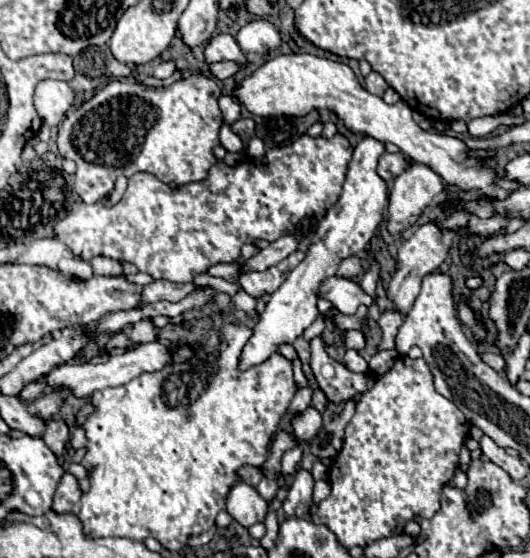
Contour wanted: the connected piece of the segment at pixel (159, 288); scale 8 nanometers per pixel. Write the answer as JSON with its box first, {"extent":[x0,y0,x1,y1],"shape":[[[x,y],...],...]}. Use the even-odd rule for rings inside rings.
{"extent":[140,281,196,303],"shape":[[[152,281],[148,285],[144,285],[140,301],[142,303],[154,303],[154,301],[180,301],[184,299],[190,291],[194,291],[196,287],[192,283],[172,283],[172,281]]]}

